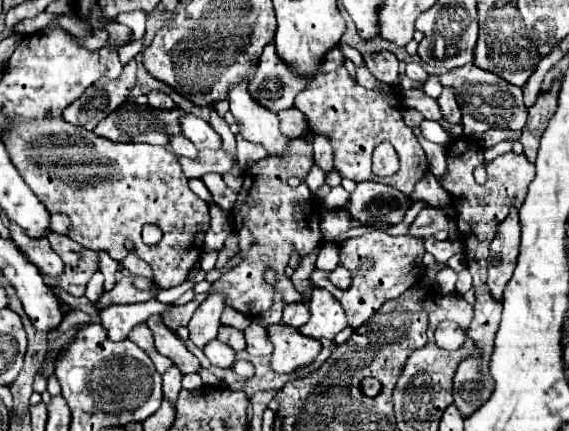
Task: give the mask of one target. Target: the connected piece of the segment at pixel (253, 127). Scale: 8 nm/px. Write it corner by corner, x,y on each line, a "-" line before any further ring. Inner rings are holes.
242,81
230,91
230,113
234,115
240,135
250,143
260,143
268,155
284,155
290,137
282,135
278,115
258,105
246,91
248,81

